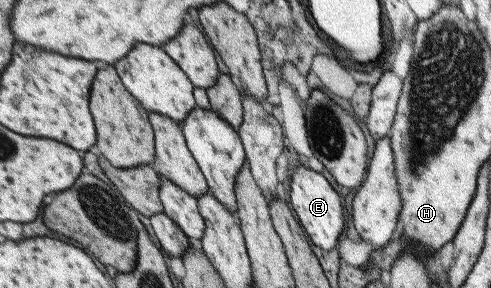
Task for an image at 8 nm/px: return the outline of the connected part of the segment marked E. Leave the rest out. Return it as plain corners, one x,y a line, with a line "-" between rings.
297,166
291,174
289,203
294,207
298,220
312,239
313,245
323,251
332,251
343,231
343,207
339,203
339,195
331,189
327,180
310,168

